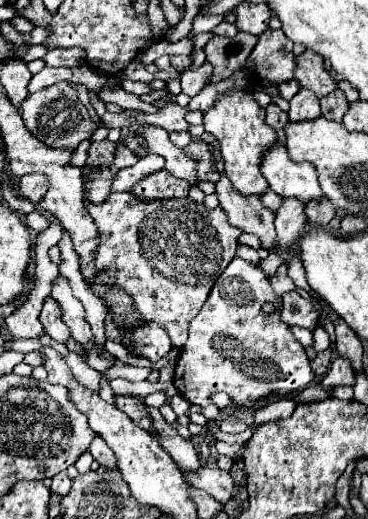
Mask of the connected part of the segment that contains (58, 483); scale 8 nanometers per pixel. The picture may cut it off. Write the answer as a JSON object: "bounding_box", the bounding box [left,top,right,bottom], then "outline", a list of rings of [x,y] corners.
{"bounding_box":[49,471,71,497],"outline":[[[65,471],[59,473],[59,475],[55,475],[55,479],[51,479],[51,483],[49,483],[49,491],[51,491],[51,493],[57,493],[57,495],[61,495],[61,497],[63,497],[69,489],[71,489],[71,479],[67,477]]]}

